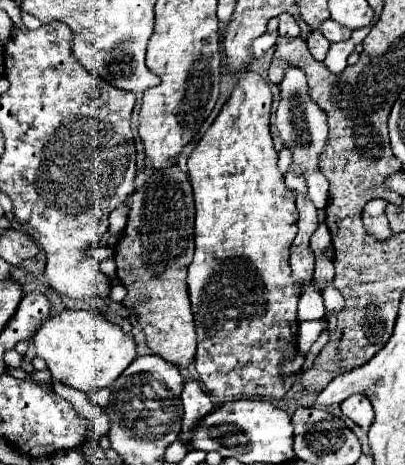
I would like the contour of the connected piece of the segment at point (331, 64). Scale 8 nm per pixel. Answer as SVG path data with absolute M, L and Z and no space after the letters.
M364 27L364 29L354 29L352 31L352 37L348 41L340 41L340 43L332 43L328 53L326 53L326 59L324 59L324 65L328 67L330 73L342 73L346 69L346 59L348 55L354 51L354 47L358 43L362 43L362 39L368 35L370 27Z

